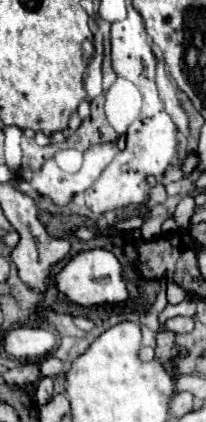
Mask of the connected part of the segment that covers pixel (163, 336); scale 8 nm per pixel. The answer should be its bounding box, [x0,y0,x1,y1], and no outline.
[156,330,176,360]

